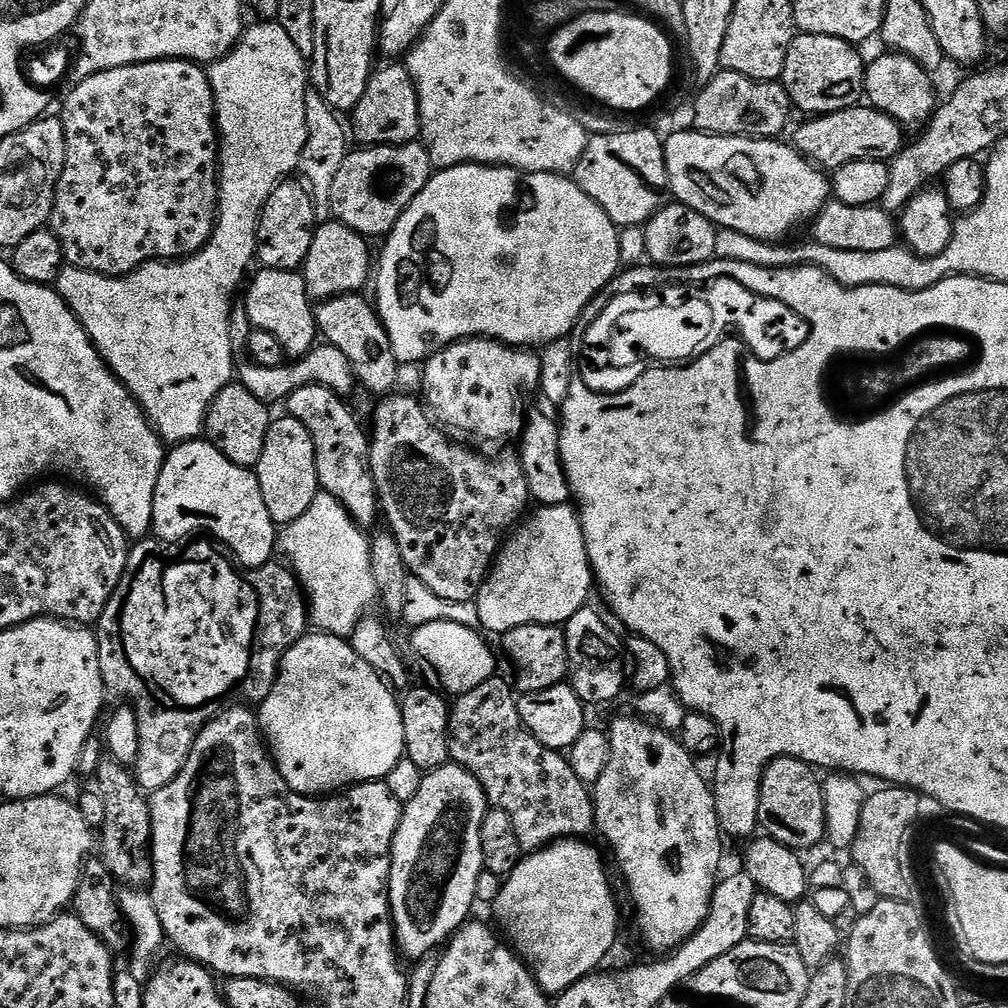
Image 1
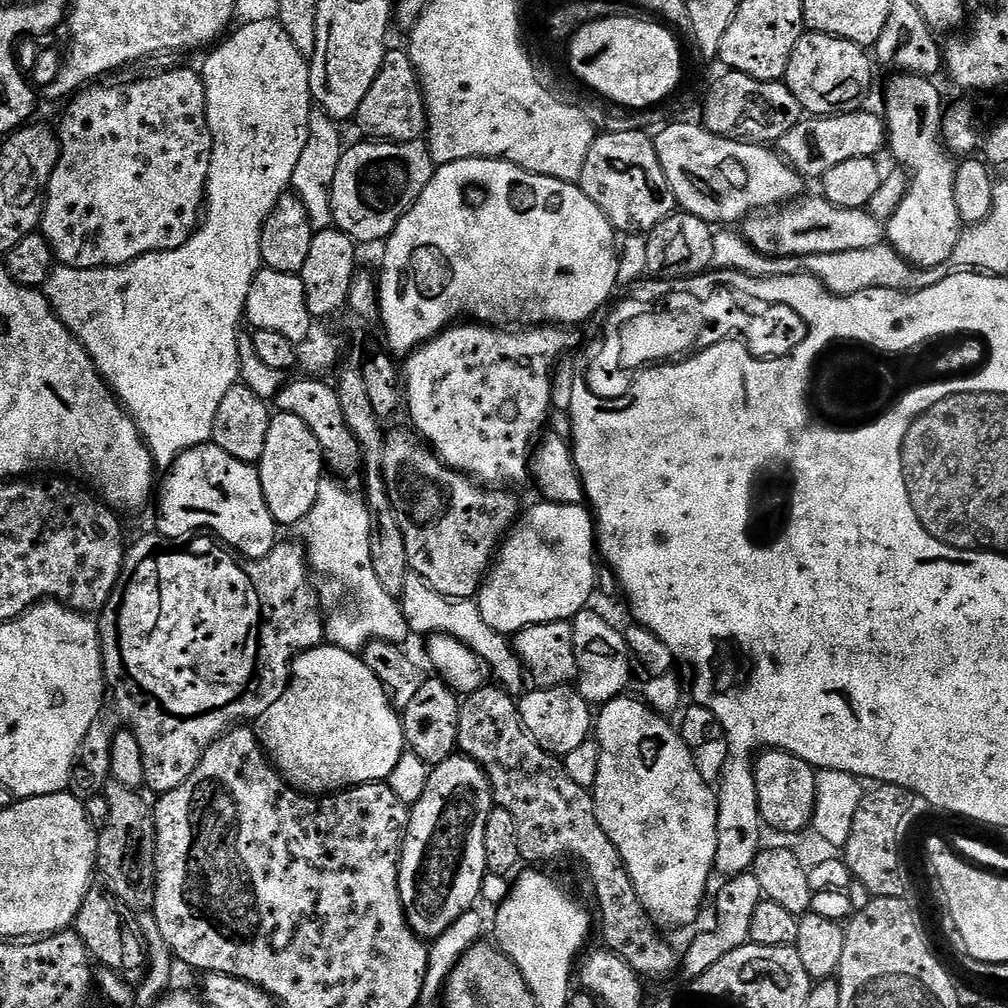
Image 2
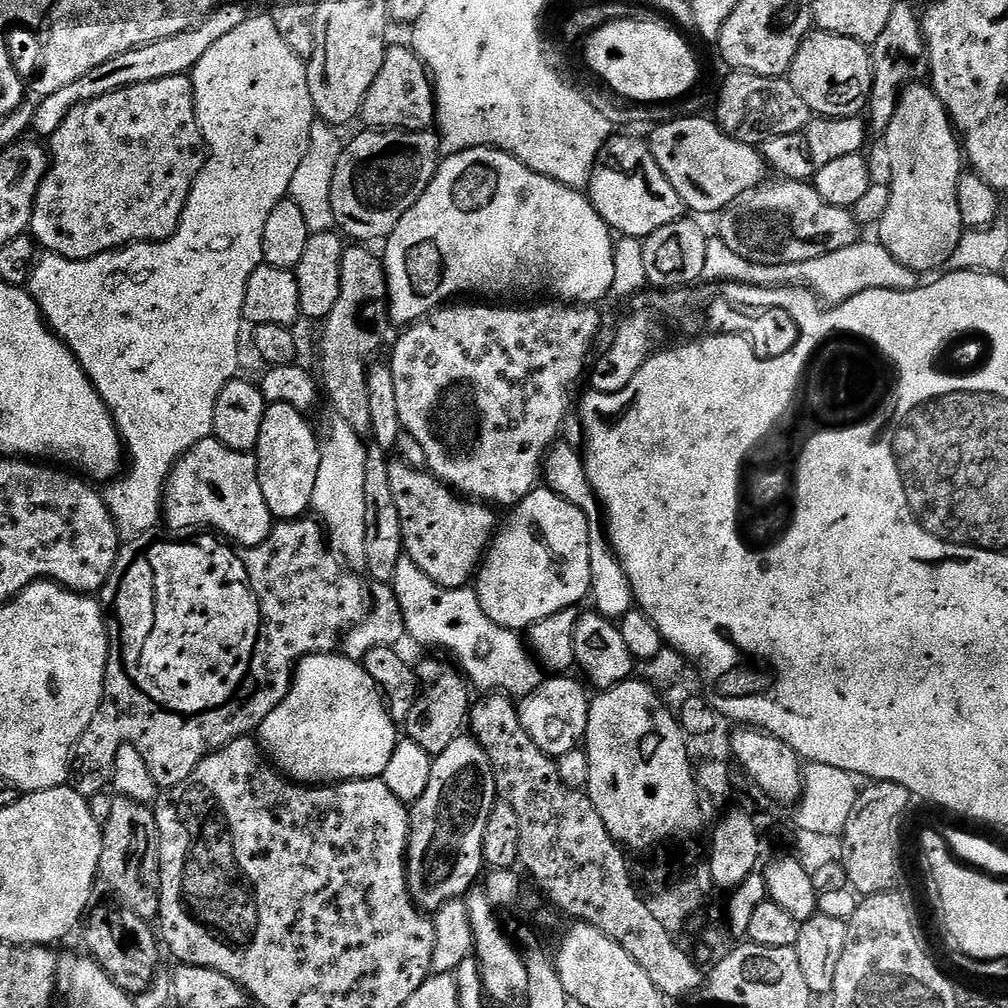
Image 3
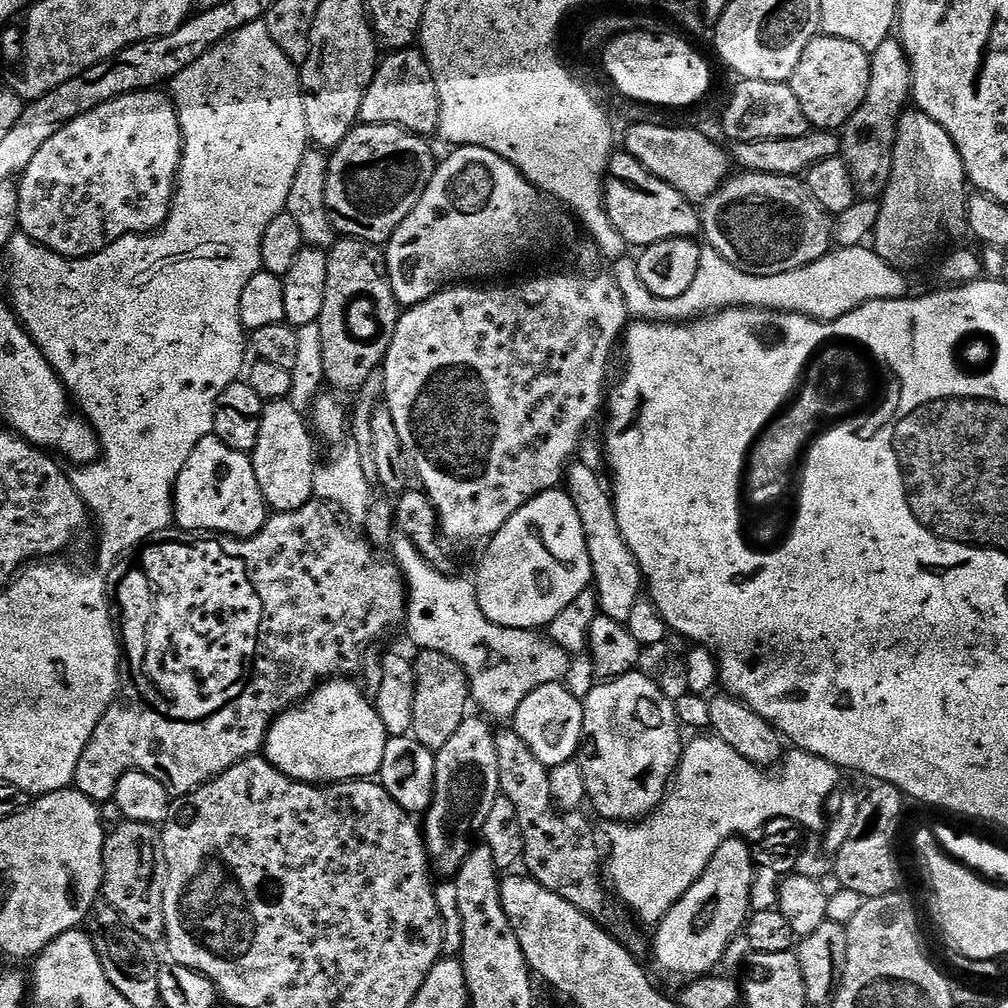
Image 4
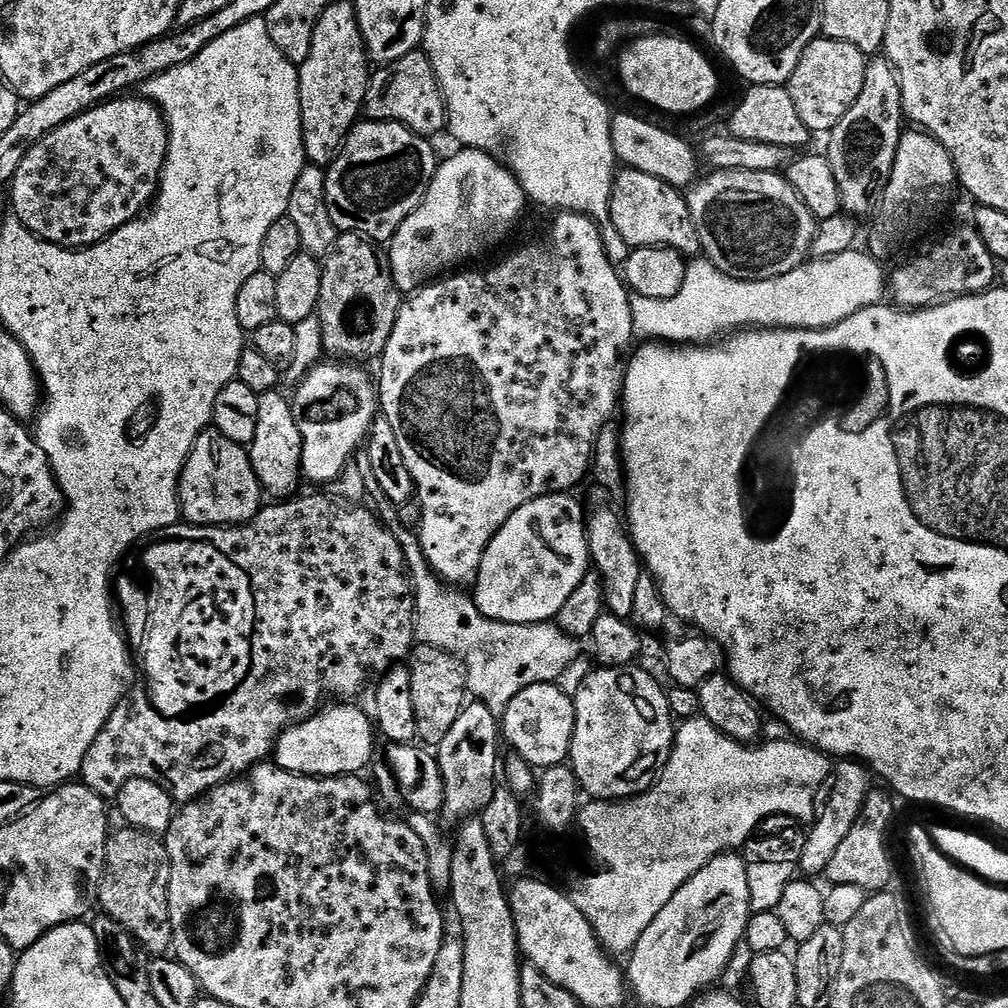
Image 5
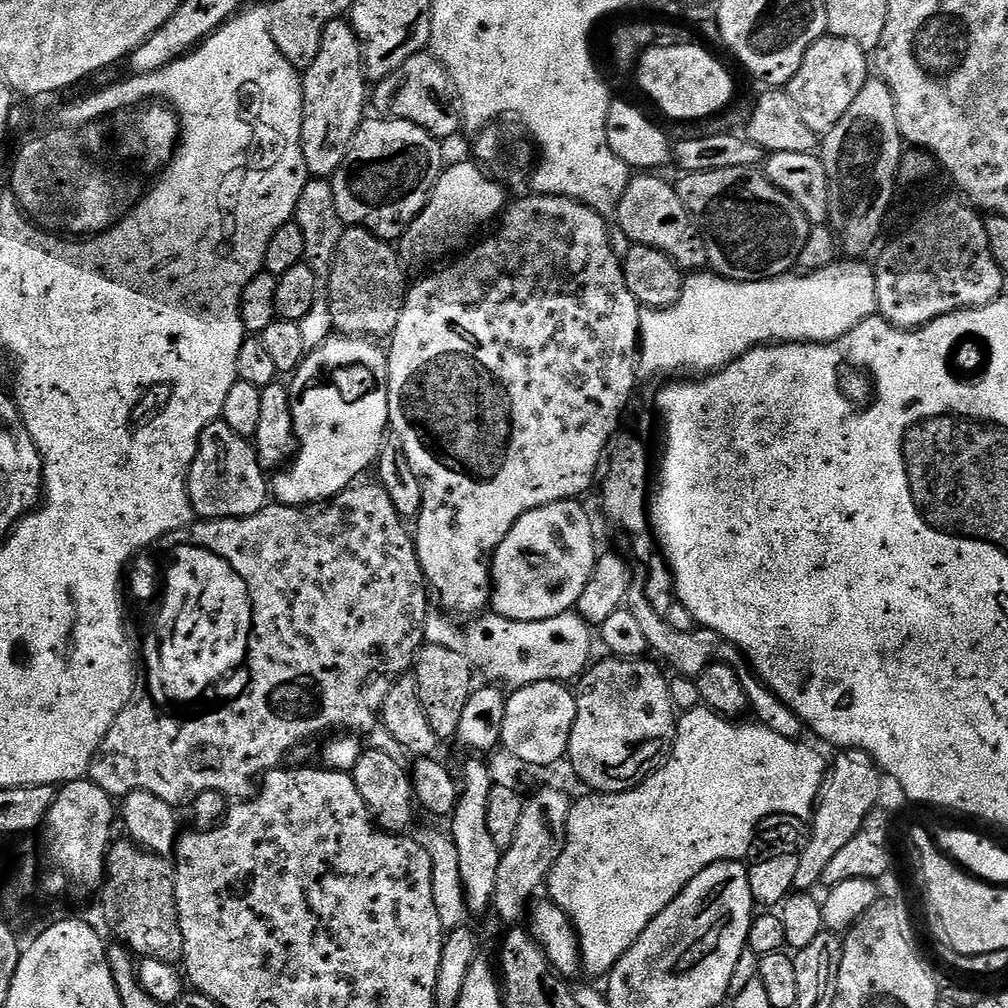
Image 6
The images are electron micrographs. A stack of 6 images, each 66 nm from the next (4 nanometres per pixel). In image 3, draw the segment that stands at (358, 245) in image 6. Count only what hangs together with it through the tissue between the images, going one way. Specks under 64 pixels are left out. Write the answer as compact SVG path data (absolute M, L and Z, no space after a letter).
M348 246L342 254L342 270L338 286L338 302L322 321L324 333L320 336L320 374L322 392L328 395L335 415L350 426L361 438L371 437L370 426L370 394L368 393L368 369L372 355L380 348L384 335L390 325L390 309L388 307L388 275L384 273L384 262L379 255L371 252L368 246Z

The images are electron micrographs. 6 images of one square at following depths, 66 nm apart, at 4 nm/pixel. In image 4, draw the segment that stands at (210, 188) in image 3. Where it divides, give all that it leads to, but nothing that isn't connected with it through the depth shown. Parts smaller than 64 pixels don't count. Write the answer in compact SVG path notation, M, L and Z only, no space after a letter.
M257 22L242 26L237 32L230 33L222 41L218 41L212 49L206 50L204 54L196 62L186 67L180 74L170 81L170 95L172 101L176 103L176 111L180 113L180 133L184 139L184 157L180 160L180 172L176 175L176 195L172 197L172 209L170 210L166 222L162 228L157 228L154 232L147 234L137 234L135 236L123 236L118 238L118 242L114 242L110 246L106 246L106 250L102 250L93 256L84 256L81 260L71 260L69 256L59 256L57 252L52 252L42 245L34 243L32 239L23 234L13 236L6 249L7 263L10 265L10 299L11 307L24 329L32 336L32 341L40 347L42 354L50 362L50 366L59 374L60 380L64 383L64 387L68 389L69 397L74 401L75 407L79 409L85 420L92 426L97 440L100 441L100 455L93 460L91 464L86 464L75 469L71 473L70 479L78 490L80 497L84 499L88 505L91 519L96 519L96 524L100 527L100 564L104 568L111 569L129 550L141 545L145 540L155 536L158 532L167 532L174 524L174 505L172 502L172 493L176 490L176 479L178 474L182 474L182 466L185 465L186 458L190 458L190 454L194 454L194 450L198 446L198 442L202 442L202 438L213 435L212 427L214 426L214 414L216 413L216 400L222 394L222 390L226 390L226 386L237 383L241 379L242 373L245 371L244 364L244 348L246 352L246 331L239 318L239 302L242 300L243 288L250 278L254 278L256 272L261 271L262 258L262 238L266 233L267 224L274 221L274 218L283 213L287 206L287 198L290 197L290 188L294 182L298 166L302 164L303 156L310 151L310 141L308 138L308 127L306 126L306 106L300 86L300 68L292 63L290 58L286 58L286 54L282 54L282 50L278 50L278 42L274 42L274 38L270 38L270 30L267 23Z

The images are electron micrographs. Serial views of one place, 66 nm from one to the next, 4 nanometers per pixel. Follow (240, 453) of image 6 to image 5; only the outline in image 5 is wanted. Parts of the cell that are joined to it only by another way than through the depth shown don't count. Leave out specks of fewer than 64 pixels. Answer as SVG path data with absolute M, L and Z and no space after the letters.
M215 426L205 428L194 442L180 475L180 510L183 519L193 526L244 526L262 507L262 489L254 474L248 448L230 442Z

